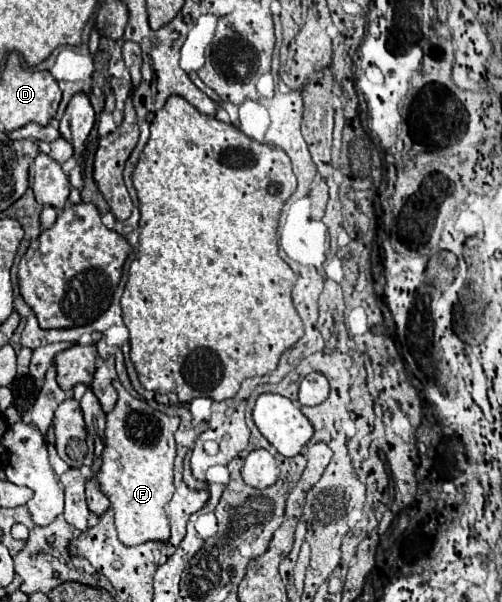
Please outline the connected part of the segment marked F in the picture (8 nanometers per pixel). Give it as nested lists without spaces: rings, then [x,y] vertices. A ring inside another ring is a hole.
[[[114,380],[114,388],[118,392],[118,402],[116,408],[106,414],[106,444],[102,450],[102,464],[100,470],[96,474],[90,472],[86,480],[96,478],[100,484],[100,492],[108,496],[110,508],[114,510],[118,540],[122,544],[136,546],[148,540],[168,544],[170,526],[164,506],[174,494],[174,432],[178,430],[180,418],[166,416],[150,408],[144,400],[128,394],[118,380]]]

